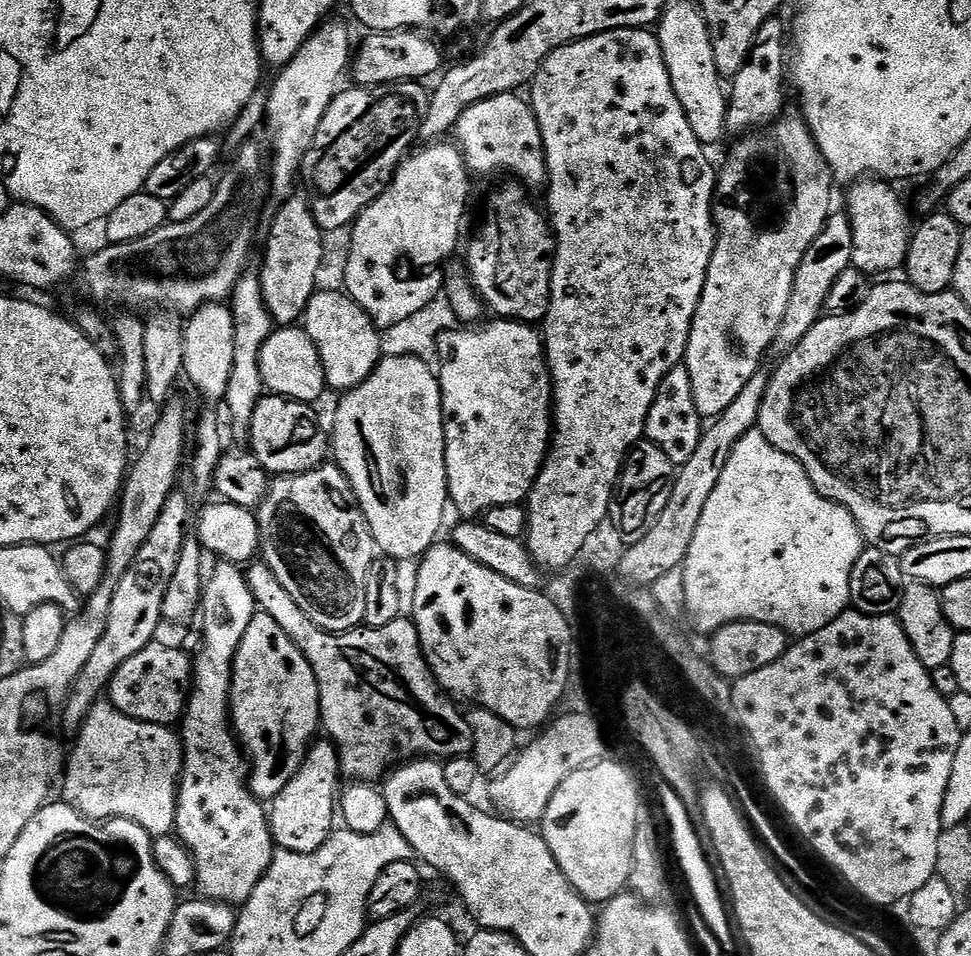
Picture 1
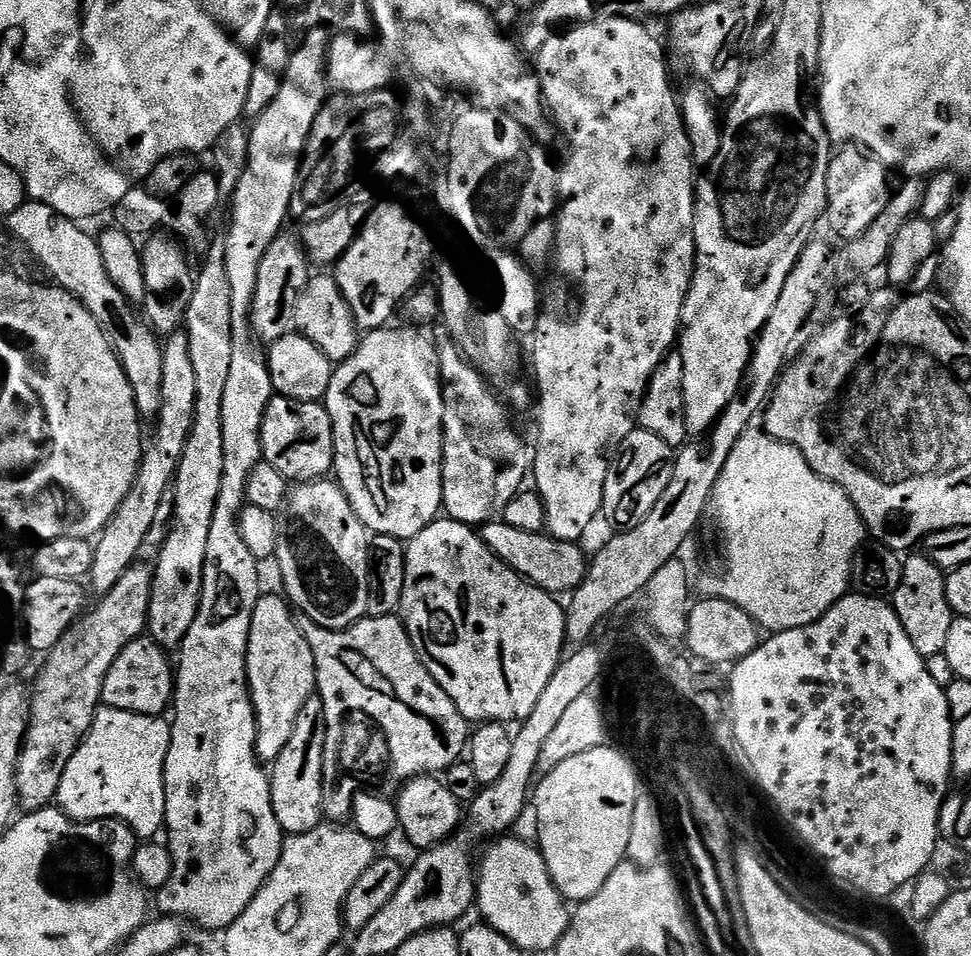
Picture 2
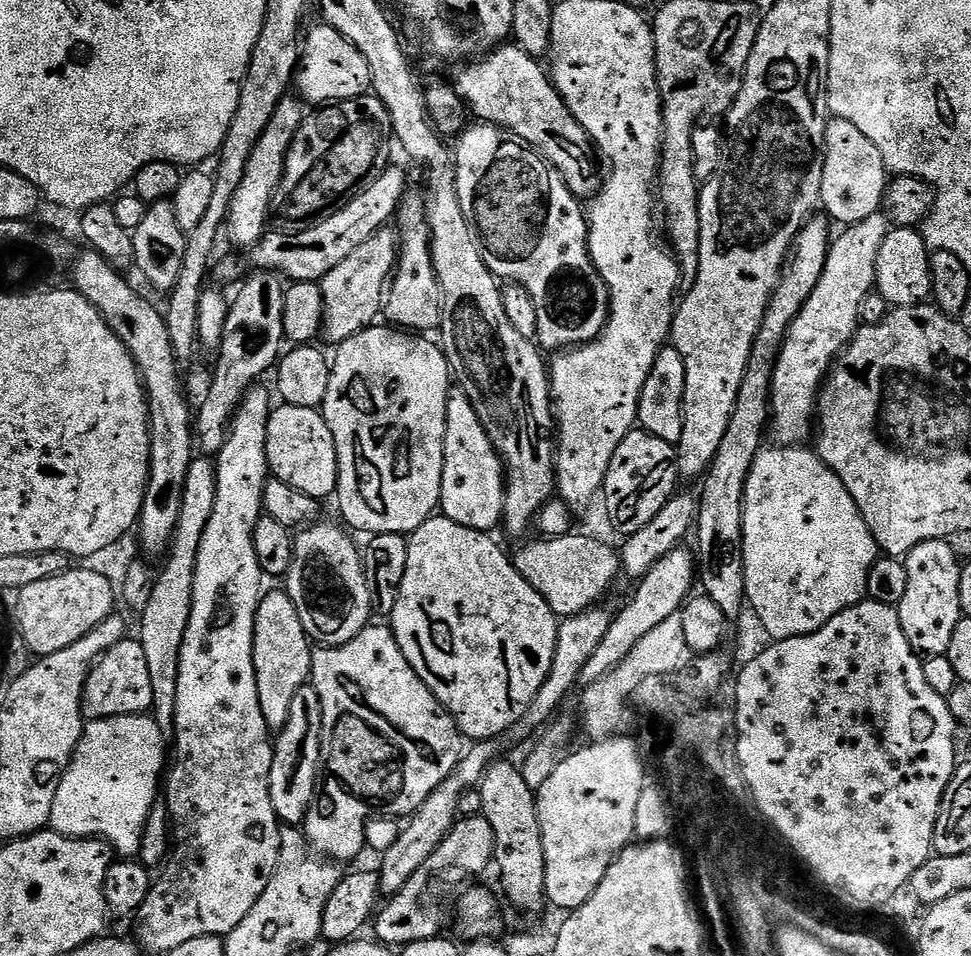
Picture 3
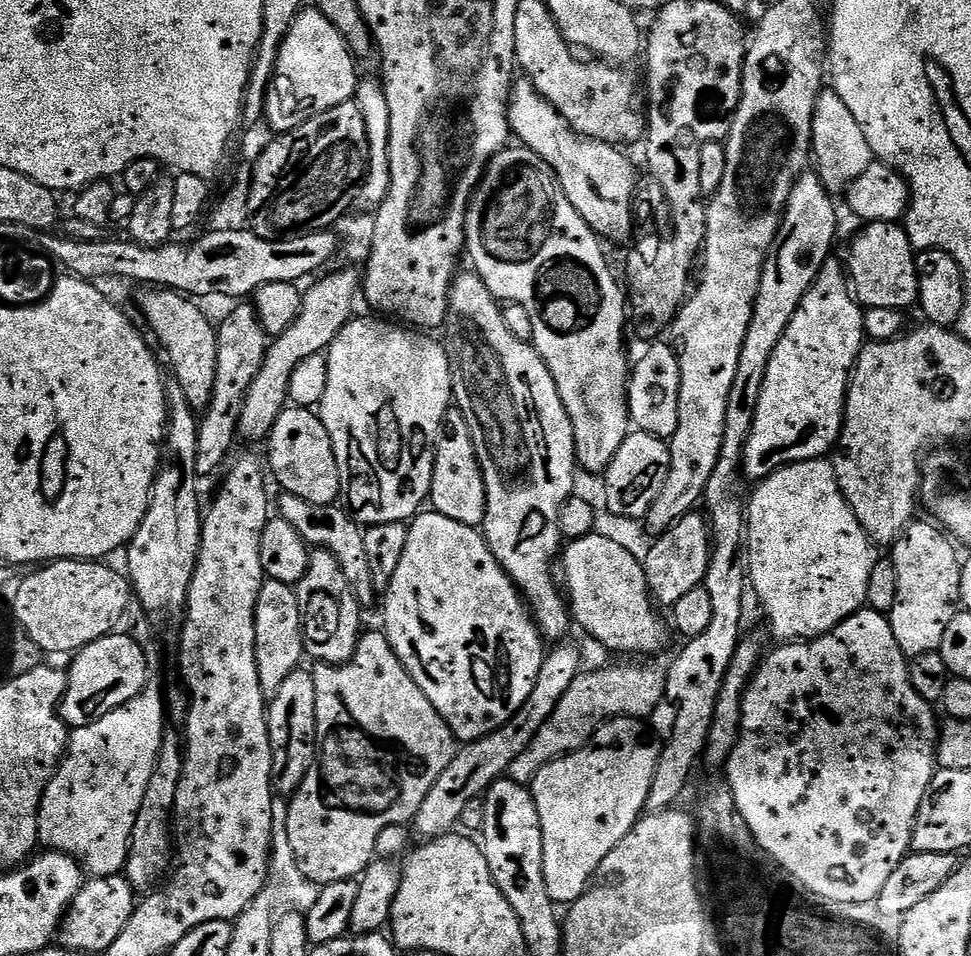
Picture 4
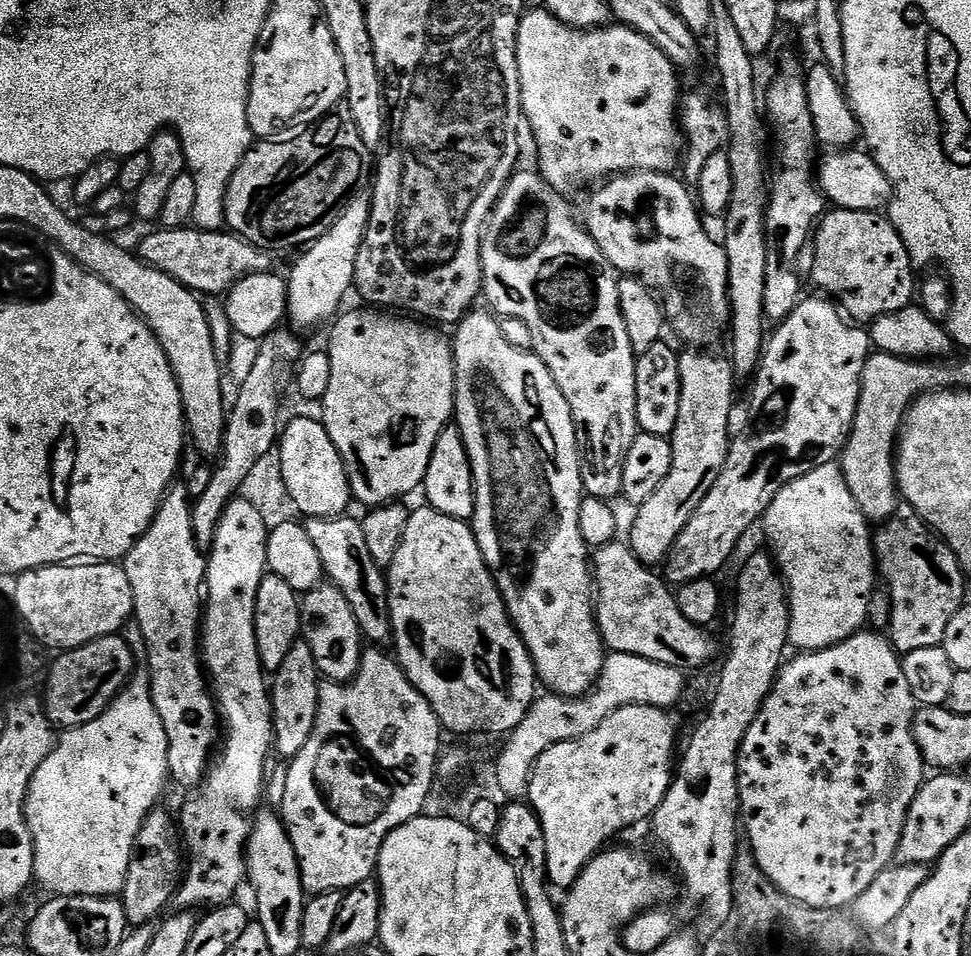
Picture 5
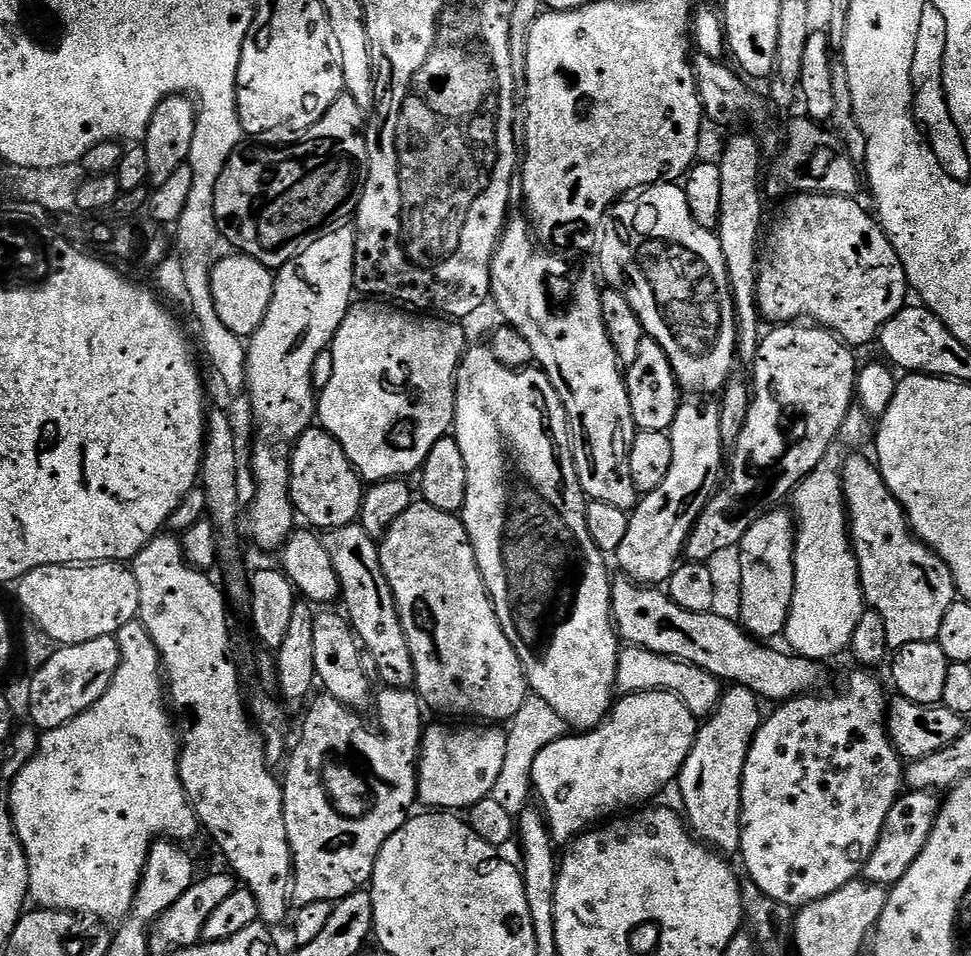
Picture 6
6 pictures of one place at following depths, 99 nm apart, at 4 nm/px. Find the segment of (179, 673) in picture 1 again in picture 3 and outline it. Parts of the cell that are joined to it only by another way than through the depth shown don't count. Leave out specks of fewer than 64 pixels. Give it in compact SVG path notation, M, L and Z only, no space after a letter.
M125 638L120 643L115 644L113 648L109 648L99 660L96 661L94 667L88 673L88 681L84 683L84 703L82 705L85 717L88 720L104 720L107 716L135 716L137 714L144 714L151 709L152 699L154 698L154 689L150 687L150 670L146 666L146 653L142 650L139 639Z

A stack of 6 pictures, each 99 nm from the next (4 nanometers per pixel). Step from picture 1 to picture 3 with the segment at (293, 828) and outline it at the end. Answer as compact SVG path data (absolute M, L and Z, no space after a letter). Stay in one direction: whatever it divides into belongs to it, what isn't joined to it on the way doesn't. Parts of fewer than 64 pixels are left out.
M302 687L290 702L286 726L279 729L274 740L270 766L270 802L276 811L277 821L284 826L303 825L306 814L316 796L320 771L320 699L314 690Z

